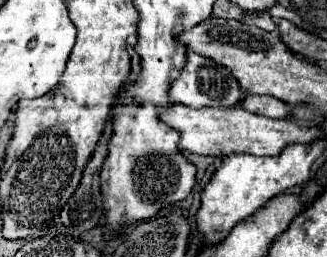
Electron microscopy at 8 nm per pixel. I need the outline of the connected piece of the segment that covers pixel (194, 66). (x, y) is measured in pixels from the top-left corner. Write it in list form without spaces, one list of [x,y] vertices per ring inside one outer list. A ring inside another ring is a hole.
[[[189,51],[187,63],[181,71],[181,75],[171,83],[169,87],[169,101],[179,101],[183,105],[191,107],[227,107],[227,105],[237,105],[243,99],[243,93],[239,89],[239,83],[223,65],[217,65],[215,61]]]

